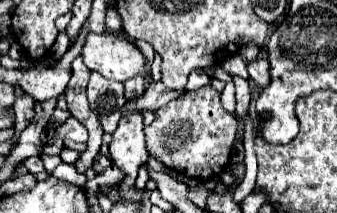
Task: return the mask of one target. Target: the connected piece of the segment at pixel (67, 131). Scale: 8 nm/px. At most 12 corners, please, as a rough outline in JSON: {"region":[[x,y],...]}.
{"region":[[70,117],[56,137],[86,143],[88,131]]}

